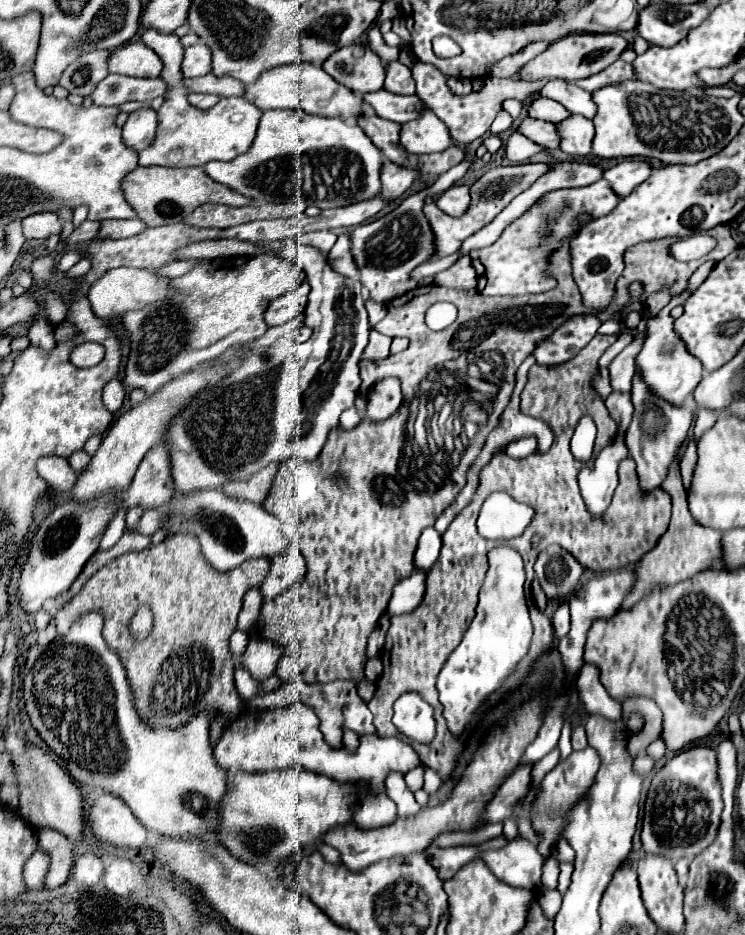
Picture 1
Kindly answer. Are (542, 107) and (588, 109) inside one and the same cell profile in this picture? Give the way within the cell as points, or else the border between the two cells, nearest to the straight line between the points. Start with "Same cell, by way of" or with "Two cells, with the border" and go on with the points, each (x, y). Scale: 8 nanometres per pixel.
Two cells, with the border (539, 95), (543, 96), (544, 98), (551, 98), (552, 100), (555, 100), (558, 104), (563, 104), (564, 108), (567, 108), (567, 111), (571, 115)

